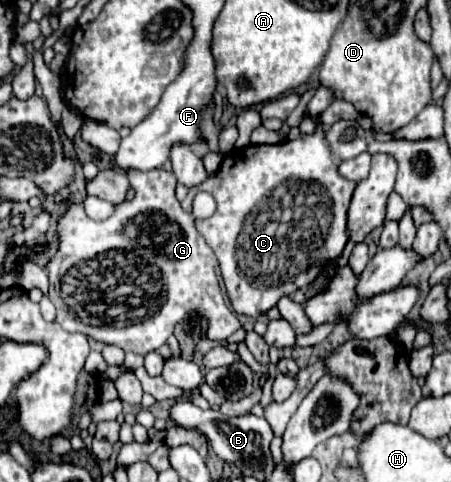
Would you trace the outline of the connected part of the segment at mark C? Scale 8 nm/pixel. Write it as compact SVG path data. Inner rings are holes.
M319 126L315 134L299 136L287 144L249 144L235 148L223 158L213 176L189 190L181 206L185 212L191 212L193 198L201 190L209 190L215 196L217 212L211 218L195 220L195 228L219 260L233 310L257 318L277 306L279 296L291 296L299 288L305 290L323 272L327 262L341 256L347 244L347 208L355 186L355 182L339 176L337 160L325 144L325 132Z

